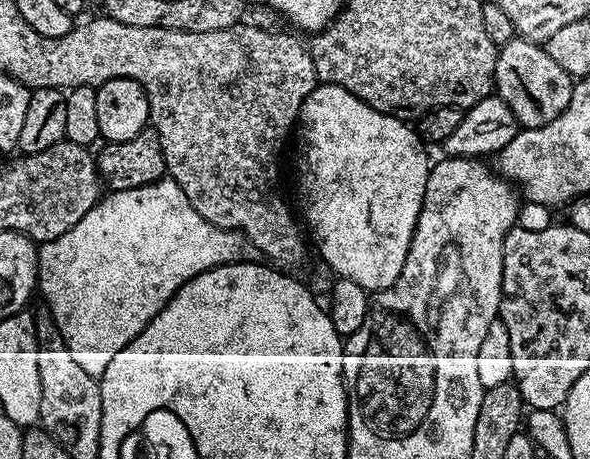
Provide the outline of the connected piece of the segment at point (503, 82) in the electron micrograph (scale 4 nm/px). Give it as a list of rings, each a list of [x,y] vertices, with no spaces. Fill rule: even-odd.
[[[514,37],[499,47],[493,78],[495,94],[515,113],[522,128],[542,127],[555,121],[571,101],[574,82],[573,76],[566,73],[540,43]]]

